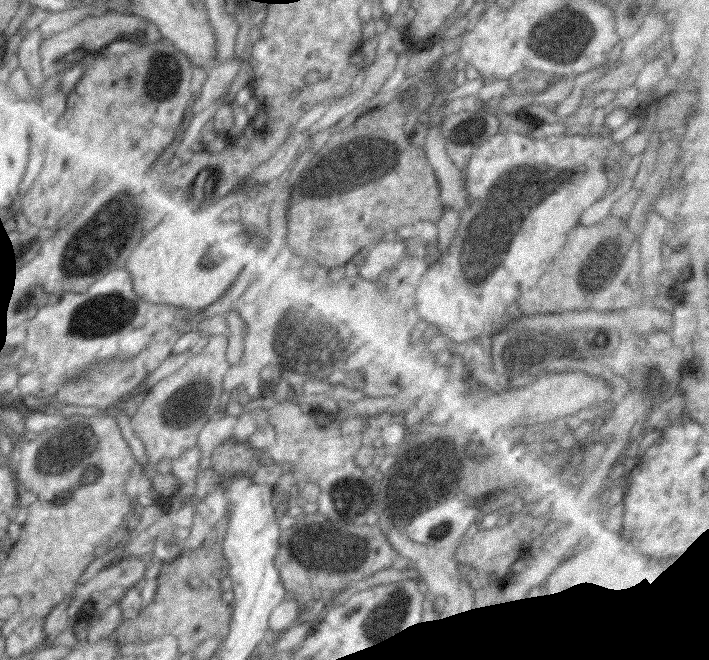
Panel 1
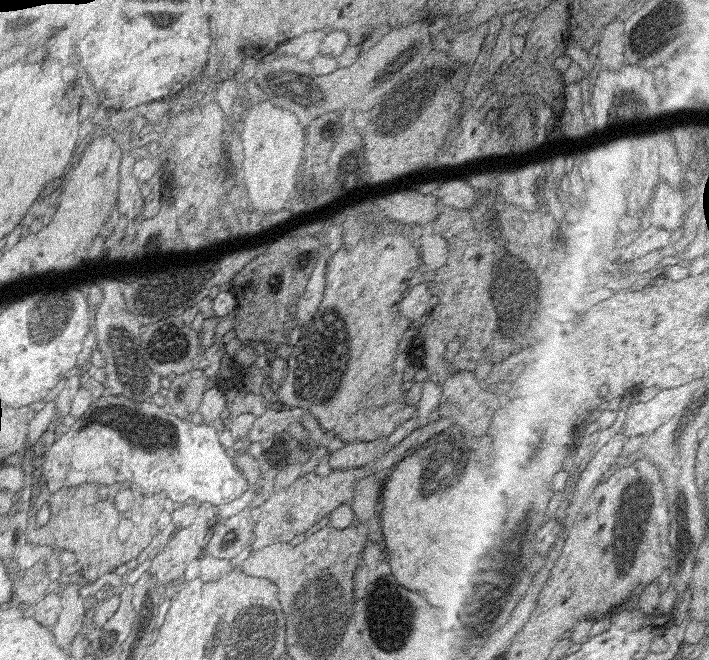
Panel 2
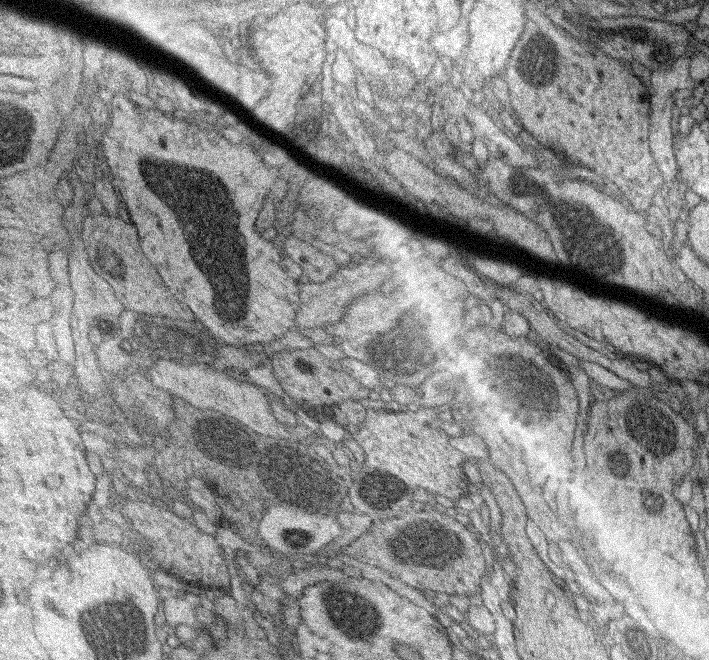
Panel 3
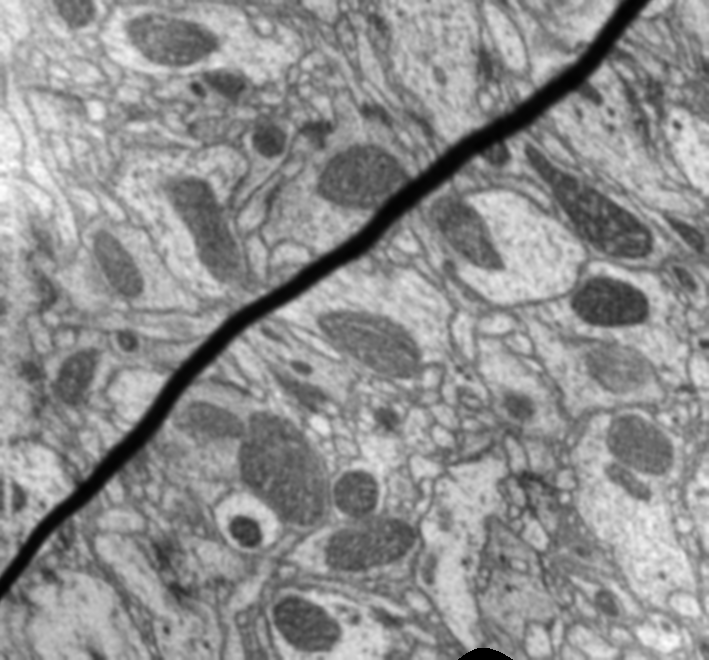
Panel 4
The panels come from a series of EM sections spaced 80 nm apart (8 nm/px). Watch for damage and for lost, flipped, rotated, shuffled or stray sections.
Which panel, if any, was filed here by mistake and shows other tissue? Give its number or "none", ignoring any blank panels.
none

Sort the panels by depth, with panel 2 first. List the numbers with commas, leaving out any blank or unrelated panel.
2, 4, 1, 3

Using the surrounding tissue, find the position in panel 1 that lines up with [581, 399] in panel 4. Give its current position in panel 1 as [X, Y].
[122, 403]

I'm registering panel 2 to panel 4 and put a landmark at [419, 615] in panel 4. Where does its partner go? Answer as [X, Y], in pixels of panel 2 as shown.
[67, 404]

